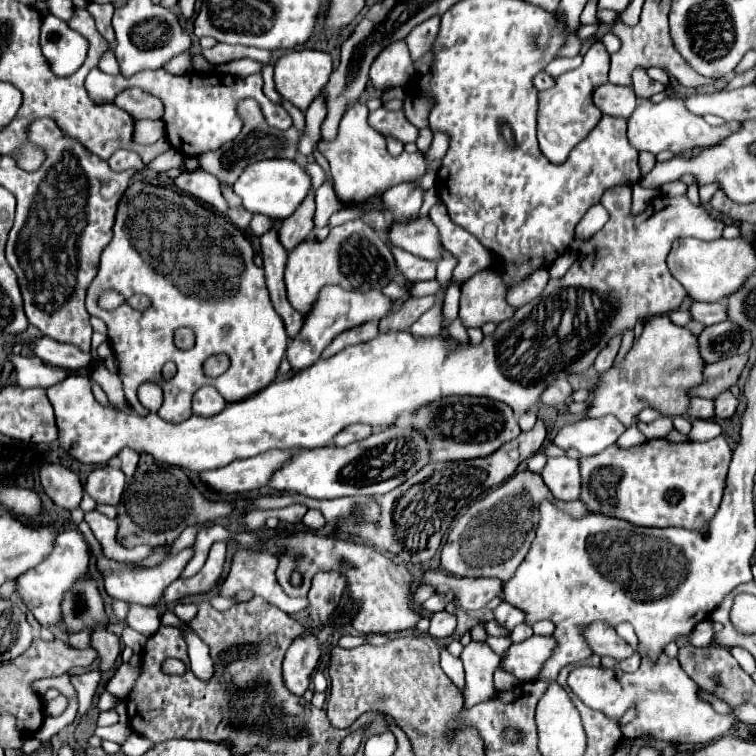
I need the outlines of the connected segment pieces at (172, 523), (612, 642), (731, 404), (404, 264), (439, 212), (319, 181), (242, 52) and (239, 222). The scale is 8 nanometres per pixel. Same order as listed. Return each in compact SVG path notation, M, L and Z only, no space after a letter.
M143 455L139 459L139 467L133 479L127 485L127 491L123 493L121 503L117 505L117 525L119 525L117 543L121 543L123 547L133 547L129 545L129 539L131 541L137 539L137 545L151 545L151 547L173 543L185 527L225 517L231 513L231 509L233 507L229 503L207 501L191 485L183 469L161 463L157 465L149 455Z
M605 623L589 625L585 629L585 637L589 641L591 651L597 653L599 657L613 657L615 661L623 661L623 659L633 655L633 647L629 643L625 643L615 633L615 629L605 625Z
M729 391L719 393L719 395L713 399L713 403L715 403L715 417L717 417L717 419L727 419L727 417L731 417L731 415L735 413L735 407L737 407L737 399L735 399Z
M389 243L389 249L395 257L397 271L407 280L415 283L435 279L435 263L433 261L425 261L421 257L405 253L403 249L397 249L391 243Z
M435 203L429 211L429 217L439 229L443 249L457 257L453 281L463 283L471 275L487 269L493 263L493 255L483 245L479 245L479 241L473 235L469 235L449 219L443 203Z
M316 162L307 163L305 170L312 179L312 187L314 190L318 189L326 181L327 177L325 172Z
M217 43L211 49L203 49L203 57L211 63L211 65L221 65L221 63L229 63L229 61L237 61L237 59L253 59L253 61L267 61L269 59L269 51L261 51L257 47L241 47L241 45L225 45L225 43Z
M239 207L239 209L231 209L229 213L229 219L239 227L239 229L247 229L249 227L249 221L251 221L251 213L247 211L247 209L243 209L243 207Z

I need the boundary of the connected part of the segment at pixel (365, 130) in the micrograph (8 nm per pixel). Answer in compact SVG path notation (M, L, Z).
M359 101L351 103L339 121L337 137L331 141L321 139L317 145L321 155L331 165L331 175L333 175L337 197L349 205L359 205L377 191L383 193L385 189L389 189L397 183L421 177L425 173L425 159L423 159L421 151L417 151L417 153L403 151L399 157L391 157L387 153L385 139L381 137L381 133L377 133L373 127L369 127L367 113L369 113L367 105L363 105Z

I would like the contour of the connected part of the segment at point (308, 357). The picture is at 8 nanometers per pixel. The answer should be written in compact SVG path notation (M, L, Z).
M337 285L321 287L317 301L313 303L311 311L305 315L301 333L297 333L293 339L289 339L287 359L291 361L293 371L299 371L299 369L313 365L321 357L321 351L345 329L351 329L351 327L361 325L365 321L383 319L389 311L389 305L391 305L391 299L381 295L381 291L377 291L377 289L361 293L361 291L347 291L347 289L337 287Z

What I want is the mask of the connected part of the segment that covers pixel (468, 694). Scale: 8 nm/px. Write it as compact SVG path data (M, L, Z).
M471 641L463 653L461 661L465 665L465 707L473 707L477 703L489 701L497 695L493 687L493 673L501 661L493 649L483 641Z

